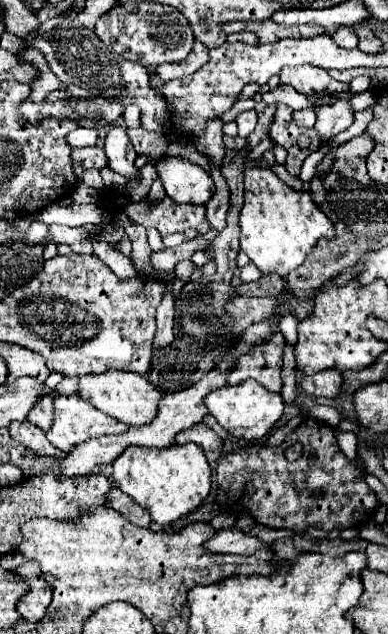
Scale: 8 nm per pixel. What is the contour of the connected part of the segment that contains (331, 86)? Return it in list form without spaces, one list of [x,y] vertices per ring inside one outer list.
[[[301,65],[297,69],[281,69],[281,83],[295,87],[315,107],[329,105],[329,95],[333,93],[349,93],[349,83],[339,83],[331,79],[327,71],[315,69],[311,65]]]

